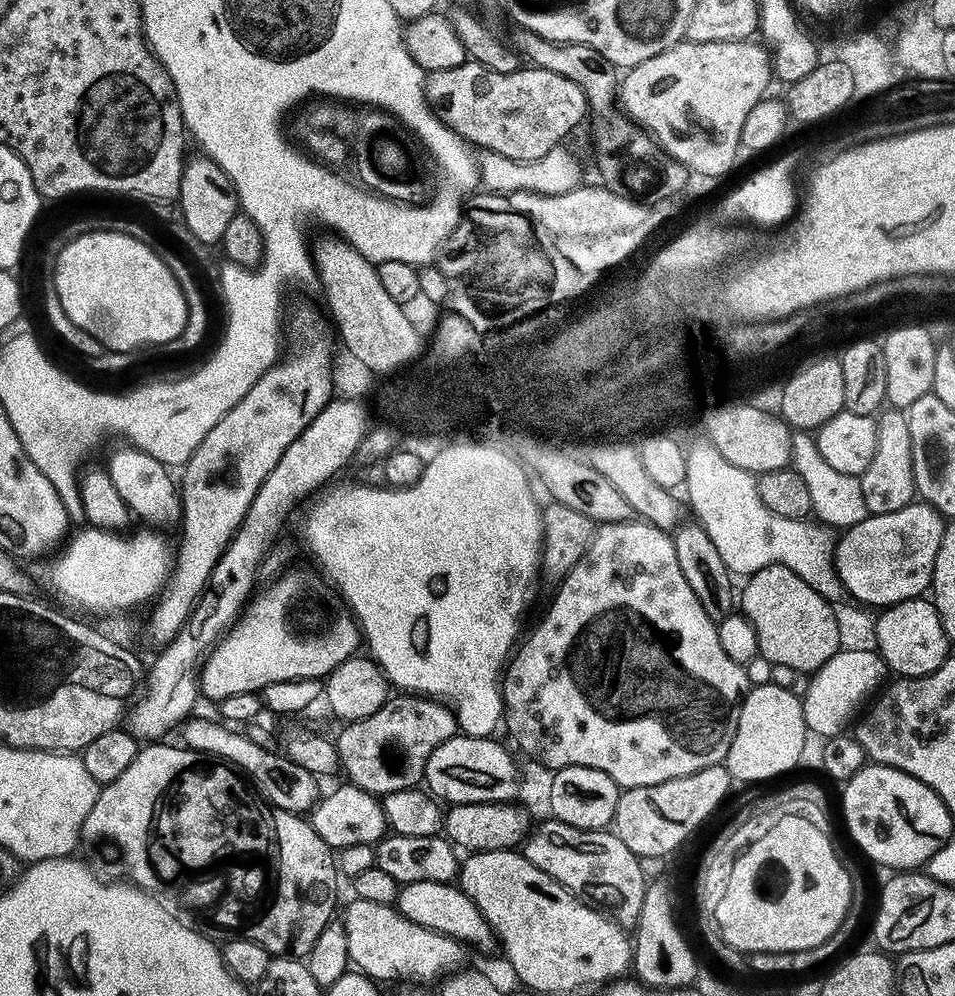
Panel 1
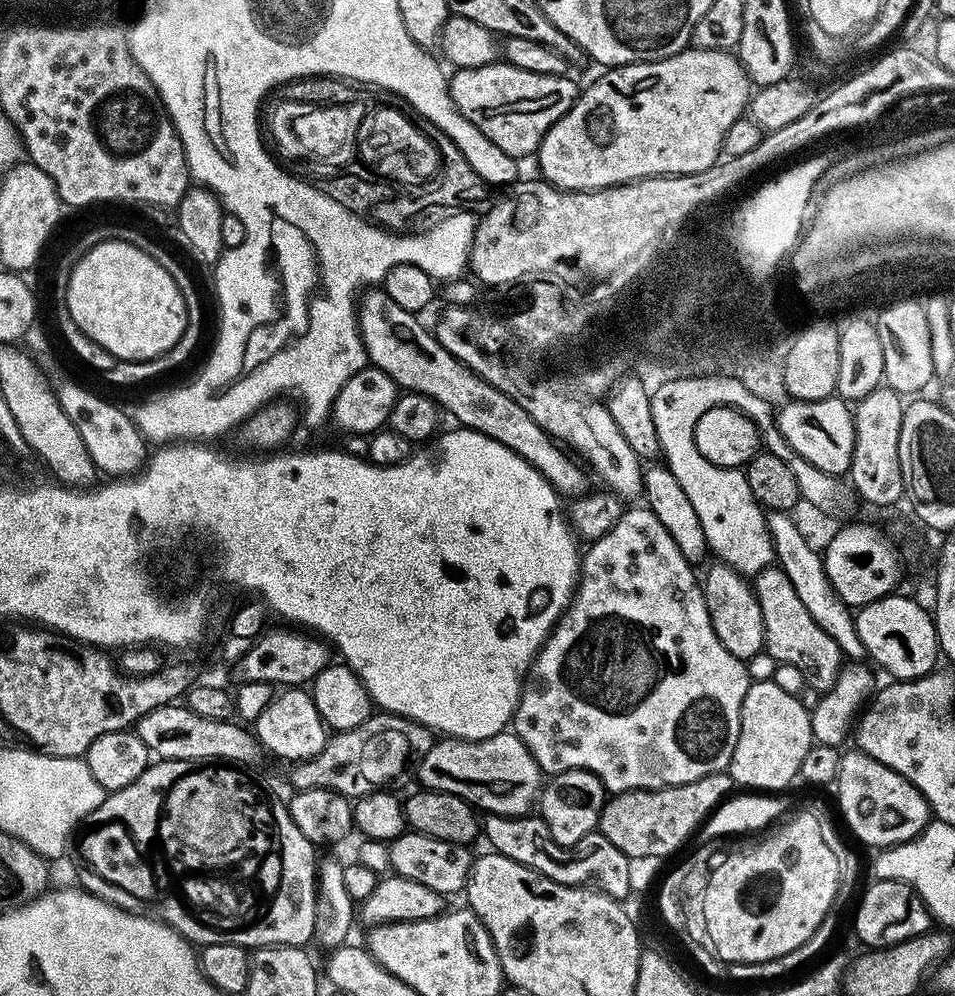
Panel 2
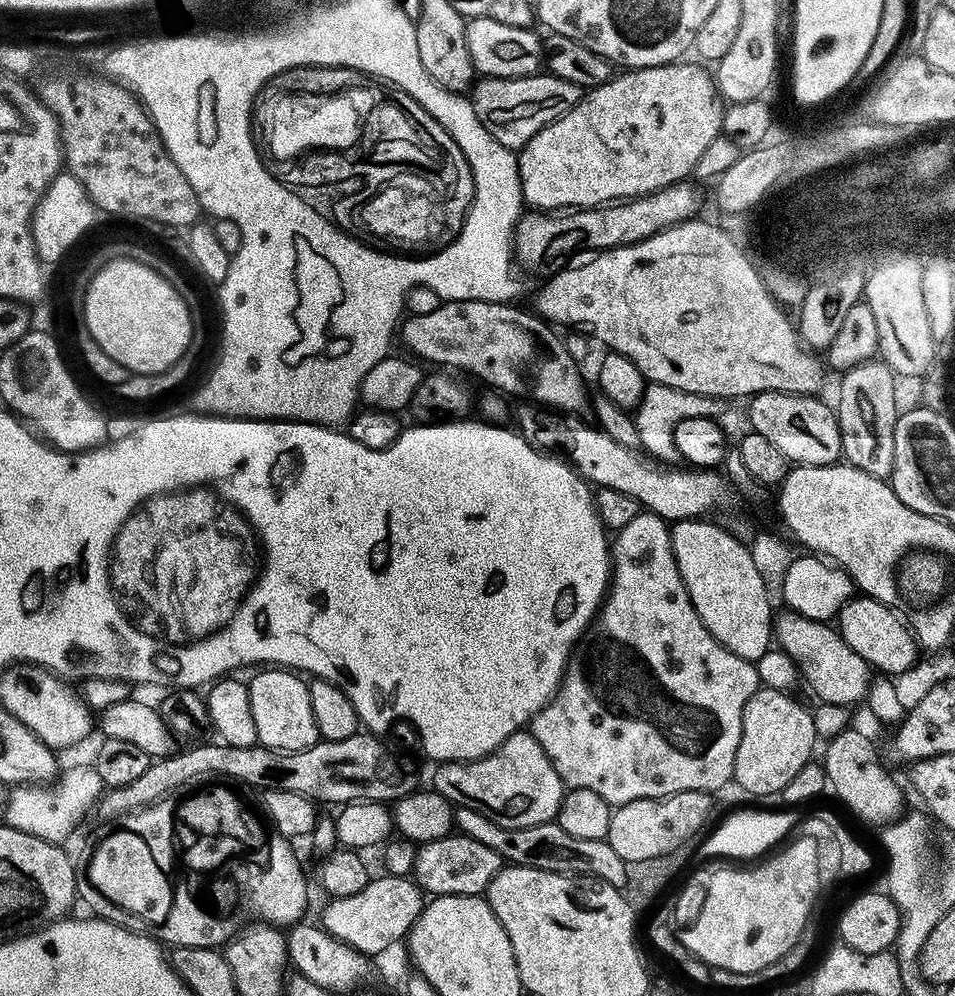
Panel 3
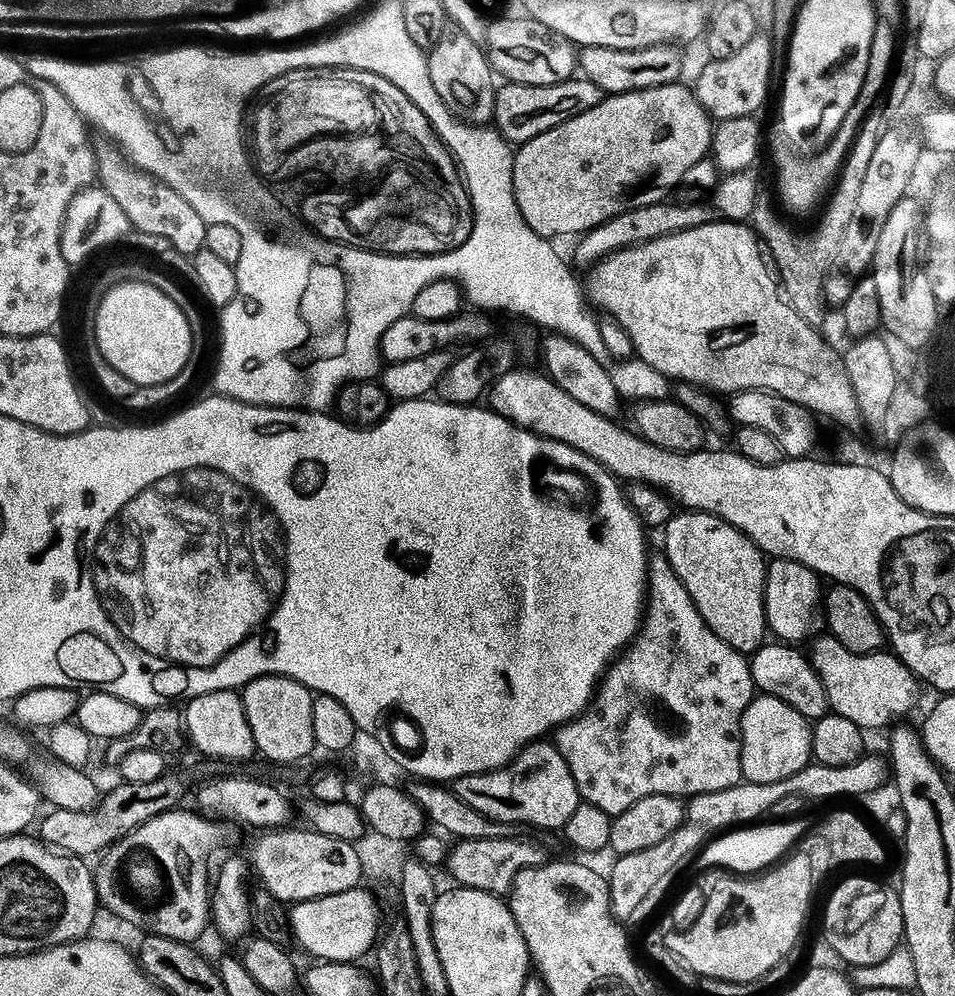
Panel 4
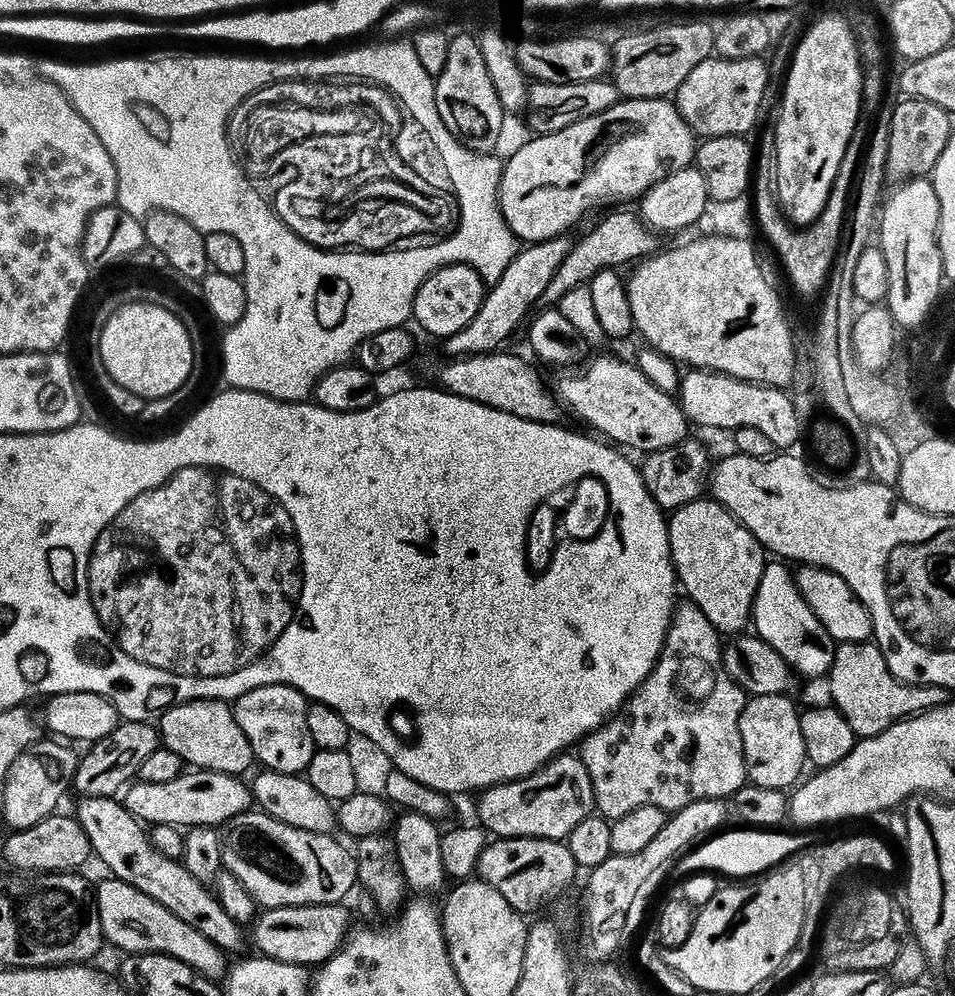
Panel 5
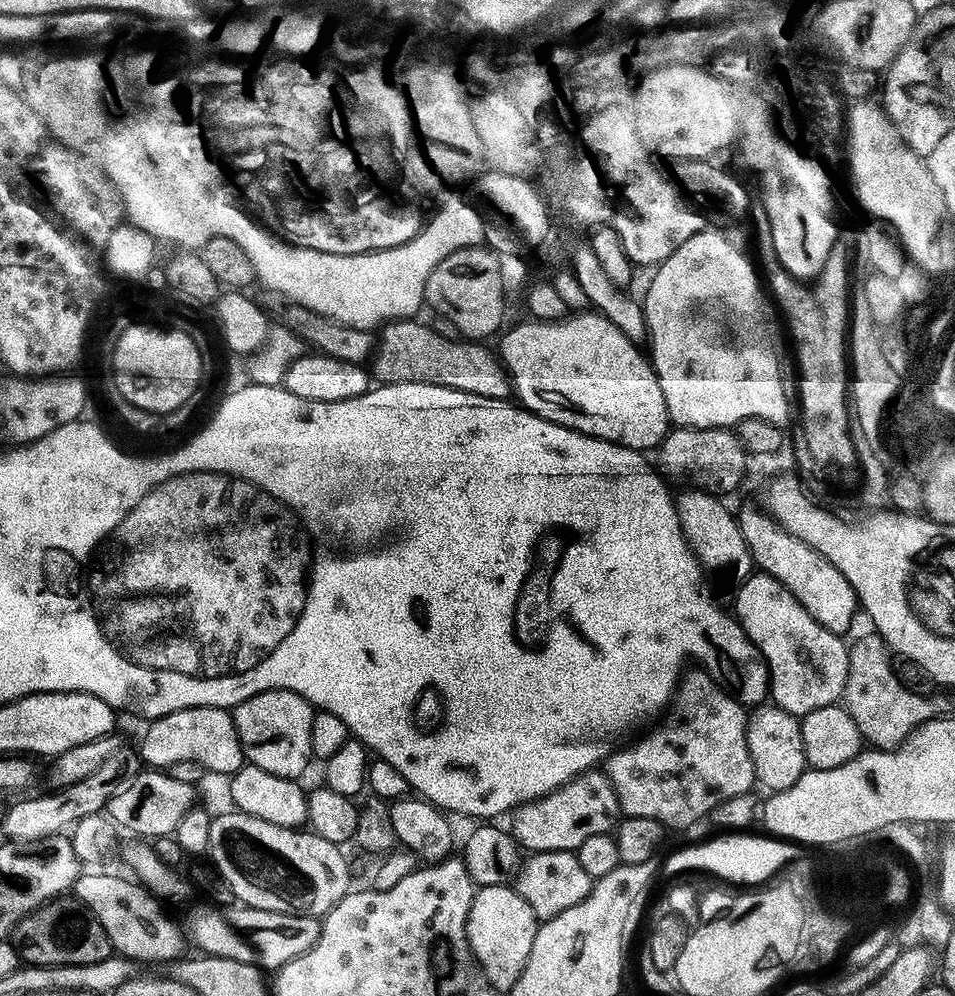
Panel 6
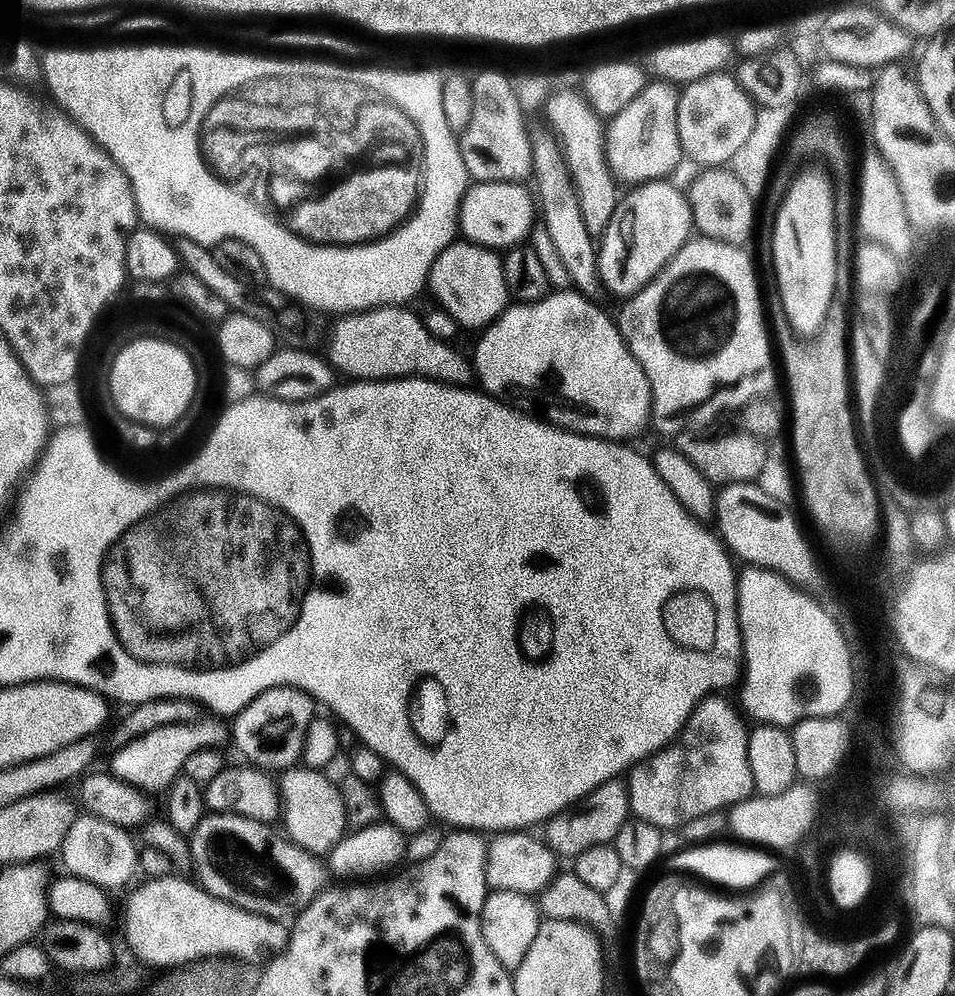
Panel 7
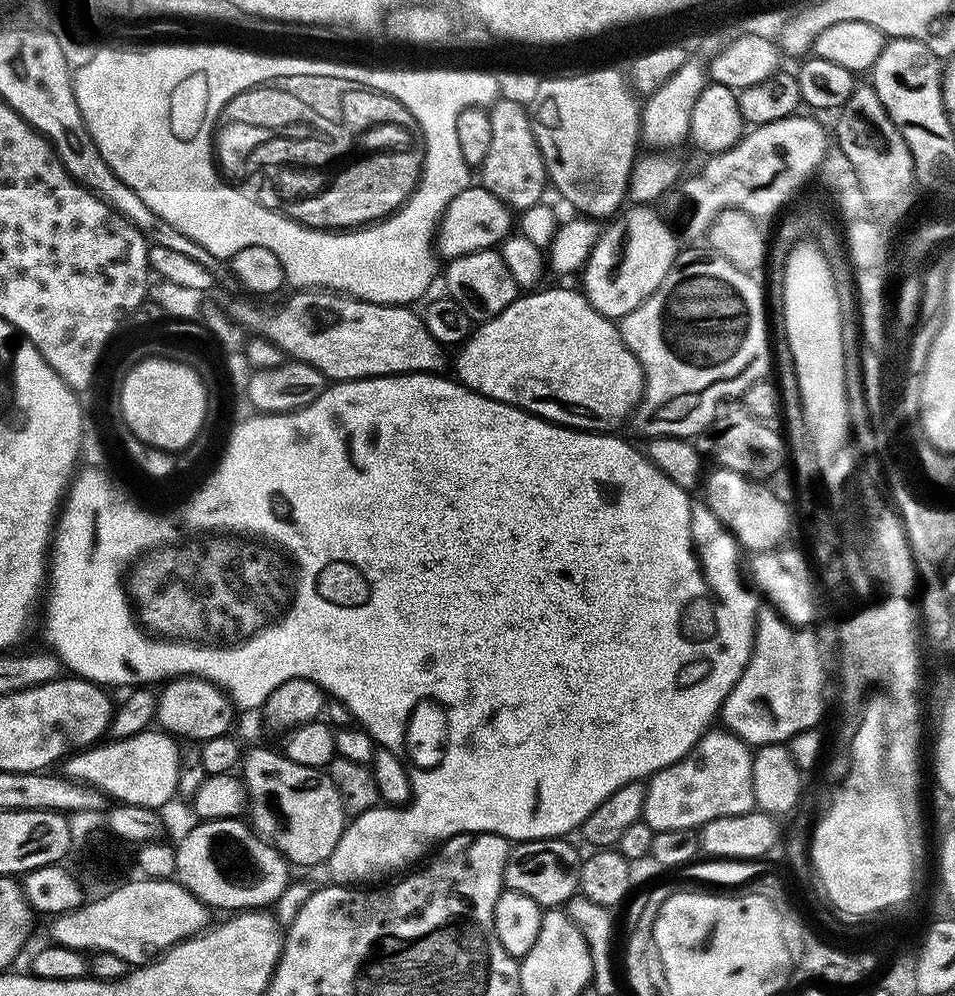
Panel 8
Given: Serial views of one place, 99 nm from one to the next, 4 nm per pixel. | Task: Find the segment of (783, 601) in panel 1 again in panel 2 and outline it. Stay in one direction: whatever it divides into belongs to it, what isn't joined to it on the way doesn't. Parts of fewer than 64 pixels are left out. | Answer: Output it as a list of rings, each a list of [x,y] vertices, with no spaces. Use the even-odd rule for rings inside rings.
[[[766,567],[754,576],[754,591],[758,606],[762,606],[766,651],[776,659],[777,665],[789,664],[788,668],[792,670],[802,666],[802,670],[810,674],[809,680],[806,681],[807,687],[812,687],[816,694],[830,691],[842,669],[841,650],[838,642],[810,616],[798,598],[790,578],[779,567]]]

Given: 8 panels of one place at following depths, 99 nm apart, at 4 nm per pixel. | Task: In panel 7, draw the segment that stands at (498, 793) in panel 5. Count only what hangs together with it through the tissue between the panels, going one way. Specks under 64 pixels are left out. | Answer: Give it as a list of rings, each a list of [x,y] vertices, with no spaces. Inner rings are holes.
[[[620,778],[607,780],[586,794],[579,804],[550,817],[543,825],[542,838],[552,847],[557,857],[575,858],[582,854],[582,850],[590,850],[590,846],[612,844],[618,830],[622,830],[622,826],[630,819],[631,810],[627,783]]]

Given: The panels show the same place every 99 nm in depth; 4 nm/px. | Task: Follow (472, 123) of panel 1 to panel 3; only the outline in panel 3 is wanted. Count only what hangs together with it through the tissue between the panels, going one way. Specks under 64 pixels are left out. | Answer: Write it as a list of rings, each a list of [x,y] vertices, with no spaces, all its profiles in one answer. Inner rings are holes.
[[[551,74],[502,78],[490,76],[475,81],[470,92],[472,111],[485,132],[489,132],[497,144],[519,150],[547,124],[552,124],[562,114],[580,101],[582,89],[574,82],[566,82]]]

